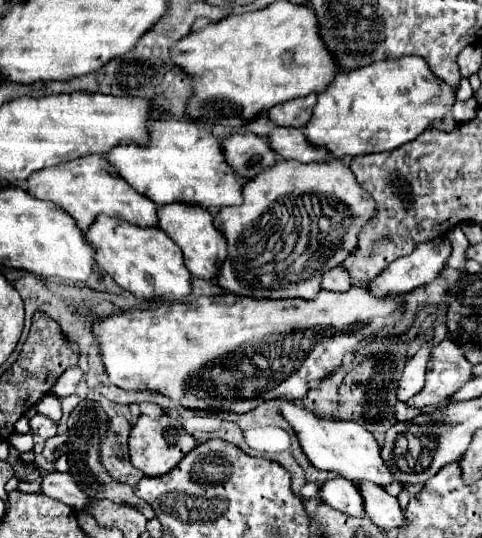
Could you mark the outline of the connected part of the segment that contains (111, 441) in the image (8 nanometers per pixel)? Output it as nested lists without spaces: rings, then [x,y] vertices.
[[[121,415],[111,417],[107,423],[107,435],[103,437],[103,445],[99,449],[99,461],[103,463],[103,467],[107,467],[113,479],[119,479],[119,483],[135,487],[143,479],[143,471],[135,469],[129,461],[129,449],[127,449],[129,431],[131,421],[127,417]]]

